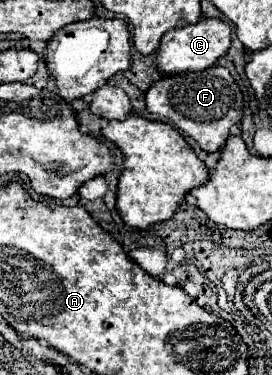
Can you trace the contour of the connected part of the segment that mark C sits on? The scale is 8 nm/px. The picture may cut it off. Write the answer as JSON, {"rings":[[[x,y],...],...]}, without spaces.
{"rings":[[[202,18],[196,24],[186,24],[182,28],[168,30],[158,48],[158,70],[164,76],[182,74],[182,72],[202,72],[204,68],[210,68],[218,62],[220,56],[224,56],[230,48],[230,26],[218,18]]]}

